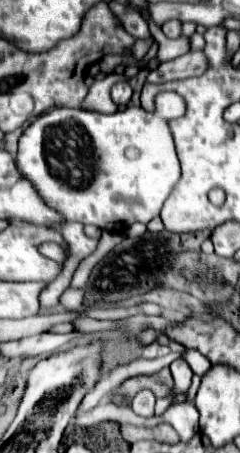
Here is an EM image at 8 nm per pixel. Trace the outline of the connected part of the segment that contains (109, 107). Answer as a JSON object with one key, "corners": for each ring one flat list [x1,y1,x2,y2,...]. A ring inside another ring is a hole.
{"corners":[[115,72,107,75,104,79,94,81,94,85,90,87,86,99,80,103,80,109,98,111,98,113,114,113,114,111,118,111,118,107,110,99,110,87,120,81,128,81,128,77,124,73,117,74]]}

